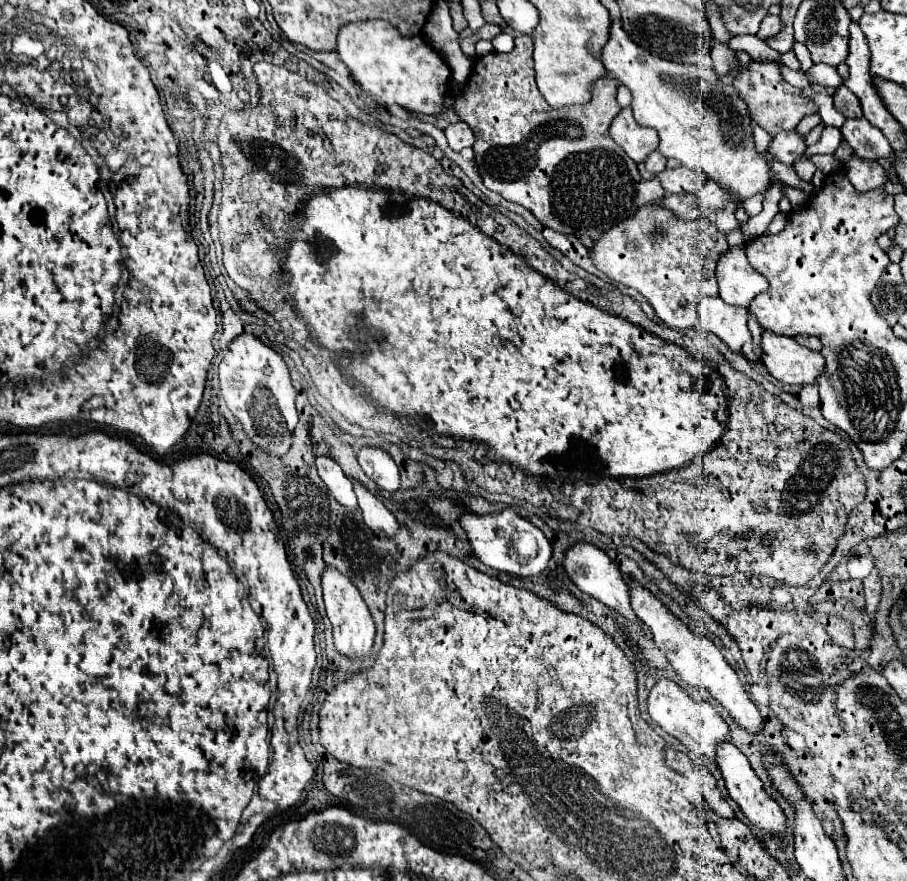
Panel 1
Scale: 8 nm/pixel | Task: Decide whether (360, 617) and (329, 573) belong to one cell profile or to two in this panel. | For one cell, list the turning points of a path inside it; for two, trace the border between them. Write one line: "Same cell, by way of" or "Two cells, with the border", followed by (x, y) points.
Same cell, by way of (350, 593)

